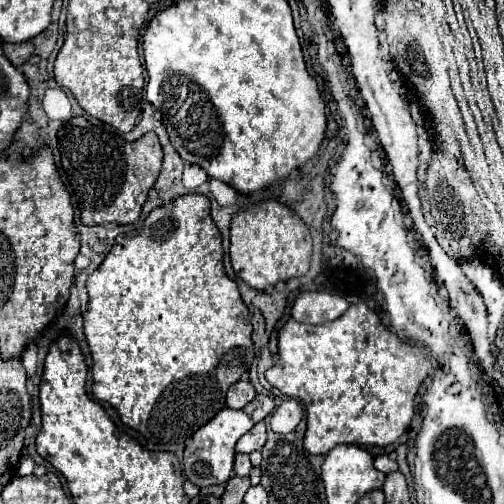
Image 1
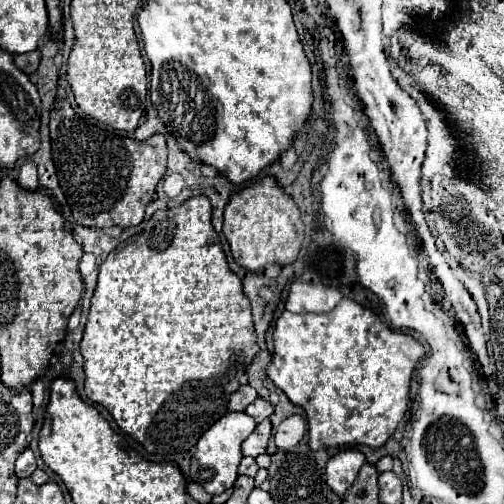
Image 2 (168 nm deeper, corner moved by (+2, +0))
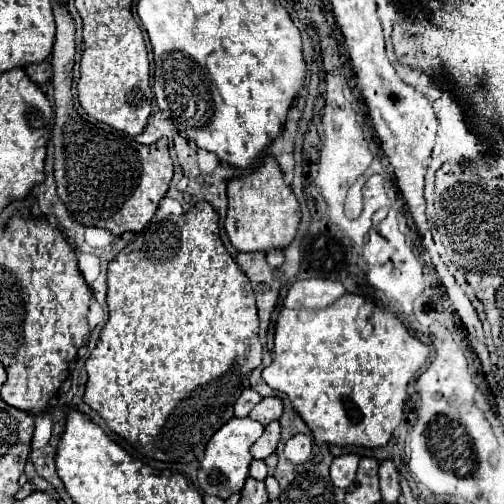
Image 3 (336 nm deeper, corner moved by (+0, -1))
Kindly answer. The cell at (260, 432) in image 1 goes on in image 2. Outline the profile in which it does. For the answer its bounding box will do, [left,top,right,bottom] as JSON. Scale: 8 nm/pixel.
[242,420,272,456]

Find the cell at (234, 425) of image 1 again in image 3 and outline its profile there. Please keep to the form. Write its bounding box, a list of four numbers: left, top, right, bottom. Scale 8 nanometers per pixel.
[198,417,264,499]

